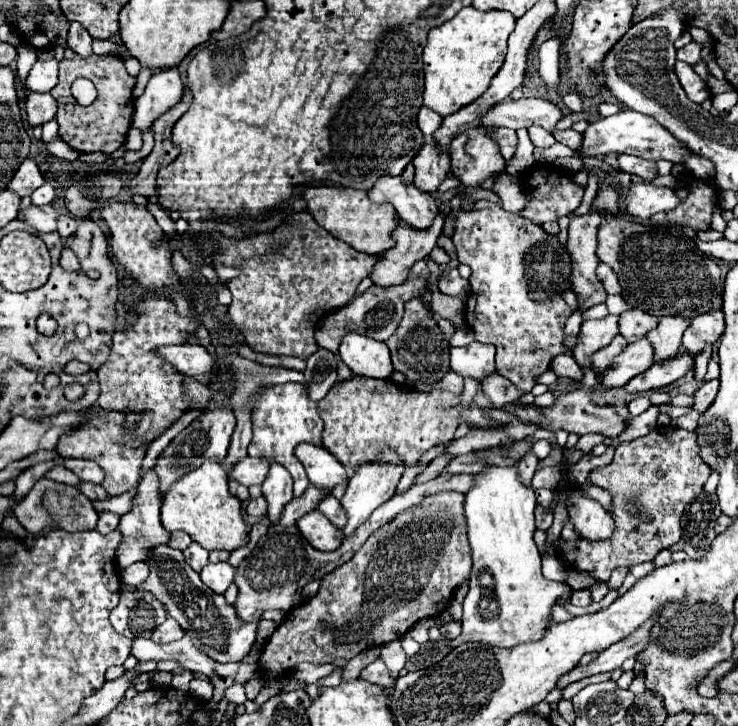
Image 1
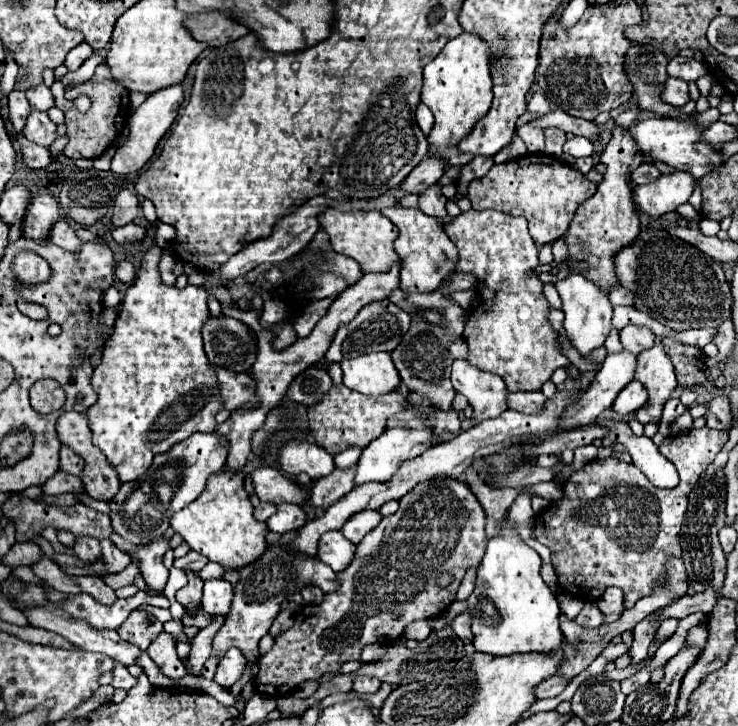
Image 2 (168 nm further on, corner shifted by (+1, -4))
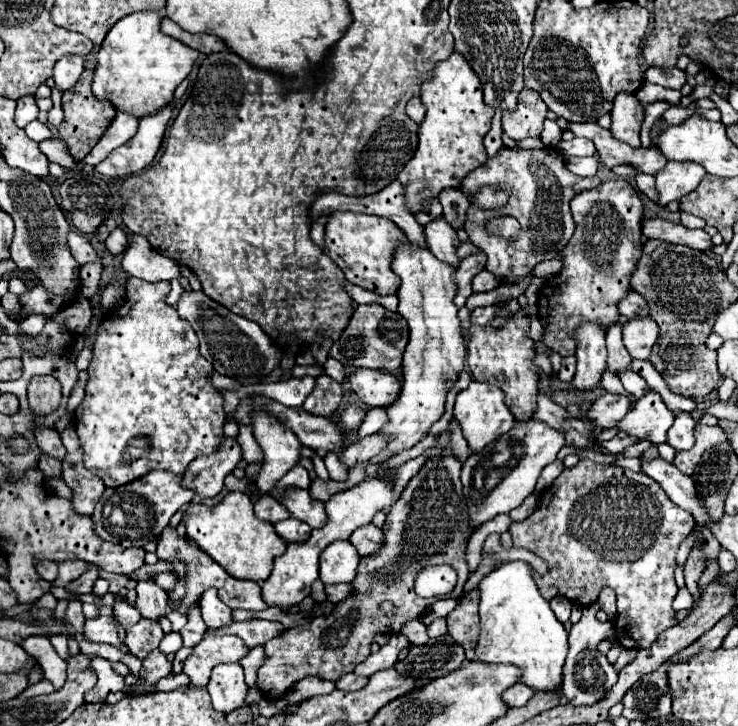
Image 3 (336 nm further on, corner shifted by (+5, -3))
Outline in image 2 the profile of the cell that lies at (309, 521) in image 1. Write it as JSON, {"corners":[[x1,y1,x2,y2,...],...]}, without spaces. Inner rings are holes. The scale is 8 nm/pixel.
{"corners":[[331,530,325,532,319,538,319,546,317,546,317,558,331,566,335,572,345,570,345,566,349,566,349,562,353,560,355,554,355,544,349,542,339,530]]}

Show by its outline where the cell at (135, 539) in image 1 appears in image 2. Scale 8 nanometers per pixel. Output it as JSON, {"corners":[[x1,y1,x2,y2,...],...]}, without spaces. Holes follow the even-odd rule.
{"corners":[[157,536,145,546,135,546,129,556,139,560,139,570,143,574,143,580,151,590,163,592,167,584,169,570,163,566,163,556,169,550,169,538,167,536]]}

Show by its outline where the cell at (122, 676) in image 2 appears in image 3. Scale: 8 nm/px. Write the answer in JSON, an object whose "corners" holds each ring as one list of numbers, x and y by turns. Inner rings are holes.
{"corners":[[93,657,91,665,97,671,99,679,97,679,97,685,85,693,85,703,103,703,109,693,115,693,115,691,127,693,131,689,129,685,125,685,123,677,111,669,111,663,107,659]]}

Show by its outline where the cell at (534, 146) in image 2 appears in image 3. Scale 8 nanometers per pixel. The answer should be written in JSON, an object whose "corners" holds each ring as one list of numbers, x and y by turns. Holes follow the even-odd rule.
{"corners":[[523,89,517,97,517,109,513,109,513,113,503,113,503,131,515,141,525,137,539,137,545,117,547,105,539,93,533,89]]}

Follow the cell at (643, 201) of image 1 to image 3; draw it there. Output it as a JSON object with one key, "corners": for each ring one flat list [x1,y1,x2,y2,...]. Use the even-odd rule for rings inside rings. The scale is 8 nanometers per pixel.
{"corners":[[669,161,665,169,661,169,655,179,657,179,657,191,659,191,659,205,667,205,675,199,685,197,691,193,701,179,705,177,705,167,697,165,693,161]]}

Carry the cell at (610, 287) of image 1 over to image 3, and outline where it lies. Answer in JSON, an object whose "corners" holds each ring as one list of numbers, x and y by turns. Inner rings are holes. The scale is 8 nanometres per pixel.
{"corners":[[631,291,631,293,625,297,625,301,619,303,619,311,621,311,621,315,625,315,625,317,629,317,629,319,647,317,647,315,649,315,647,301,645,301,639,293,635,293,635,291]]}

